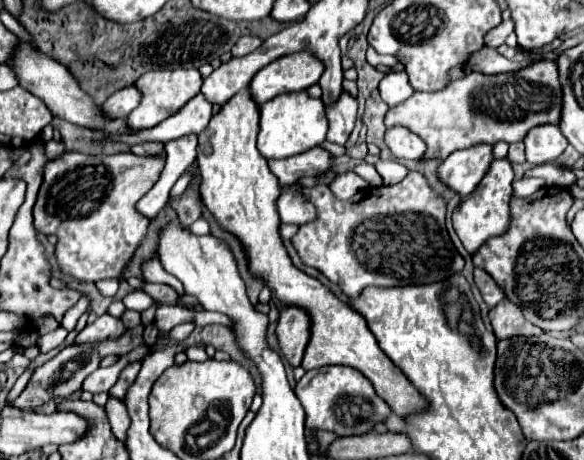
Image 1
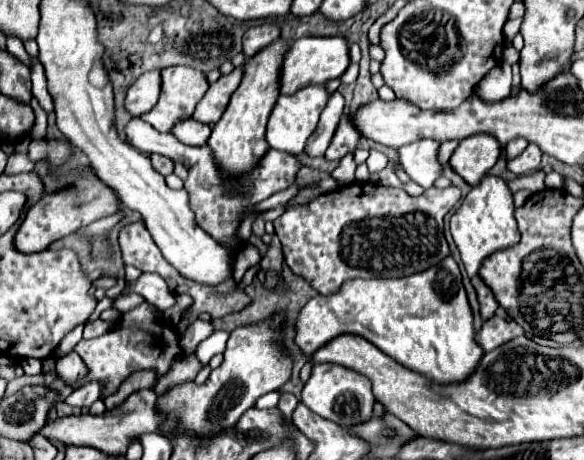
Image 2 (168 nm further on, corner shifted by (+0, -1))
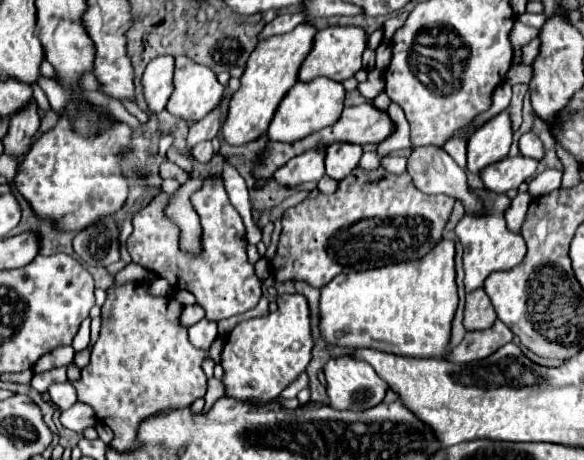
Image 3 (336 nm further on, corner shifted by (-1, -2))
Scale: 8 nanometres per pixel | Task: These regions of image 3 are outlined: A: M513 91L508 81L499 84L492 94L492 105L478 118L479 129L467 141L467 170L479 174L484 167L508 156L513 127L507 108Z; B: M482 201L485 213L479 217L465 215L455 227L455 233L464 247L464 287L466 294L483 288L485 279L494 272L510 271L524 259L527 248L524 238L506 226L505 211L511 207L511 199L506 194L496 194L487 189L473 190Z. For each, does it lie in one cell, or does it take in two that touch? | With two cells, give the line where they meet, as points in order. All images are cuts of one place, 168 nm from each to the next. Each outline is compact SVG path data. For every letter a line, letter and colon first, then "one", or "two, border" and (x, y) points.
A: two, border (506, 108), (493, 116), (480, 124)
B: one

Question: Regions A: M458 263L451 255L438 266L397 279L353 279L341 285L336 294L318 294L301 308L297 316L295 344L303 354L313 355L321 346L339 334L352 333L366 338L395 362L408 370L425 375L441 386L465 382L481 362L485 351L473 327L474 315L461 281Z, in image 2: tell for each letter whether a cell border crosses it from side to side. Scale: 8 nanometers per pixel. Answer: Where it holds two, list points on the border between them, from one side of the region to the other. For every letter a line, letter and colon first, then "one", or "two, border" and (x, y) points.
A: one

